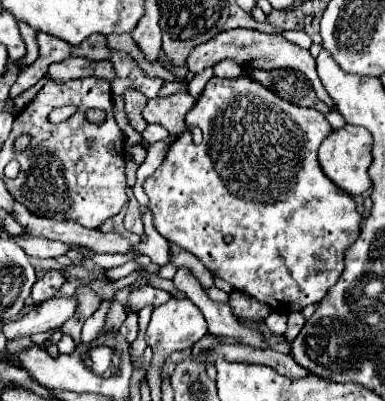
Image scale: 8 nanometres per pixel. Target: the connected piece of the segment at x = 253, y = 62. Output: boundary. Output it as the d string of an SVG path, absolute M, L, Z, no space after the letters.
M229 29L229 31L221 31L217 37L197 45L193 49L193 53L189 53L189 59L187 59L187 67L189 71L193 73L201 73L205 67L213 67L215 63L223 61L223 59L233 59L237 61L243 69L297 69L301 73L307 75L307 79L313 83L313 89L317 93L317 97L327 103L329 107L335 107L335 101L329 97L327 89L323 87L323 83L319 81L319 75L317 75L317 67L315 67L315 59L311 57L309 51L301 49L299 45L287 41L283 35L279 33L263 33L263 31L255 31L255 29Z

